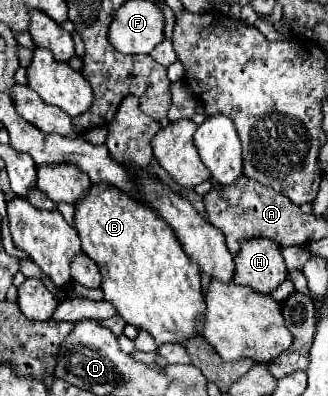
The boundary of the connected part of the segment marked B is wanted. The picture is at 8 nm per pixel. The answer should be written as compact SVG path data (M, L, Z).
M103 182L93 184L89 192L79 202L75 202L73 224L79 232L83 252L95 260L101 270L101 290L105 294L105 300L115 306L127 324L149 332L159 346L167 342L183 342L183 338L189 338L189 334L199 334L197 314L205 308L199 266L185 254L173 228L165 224L147 204L117 190L115 186Z

